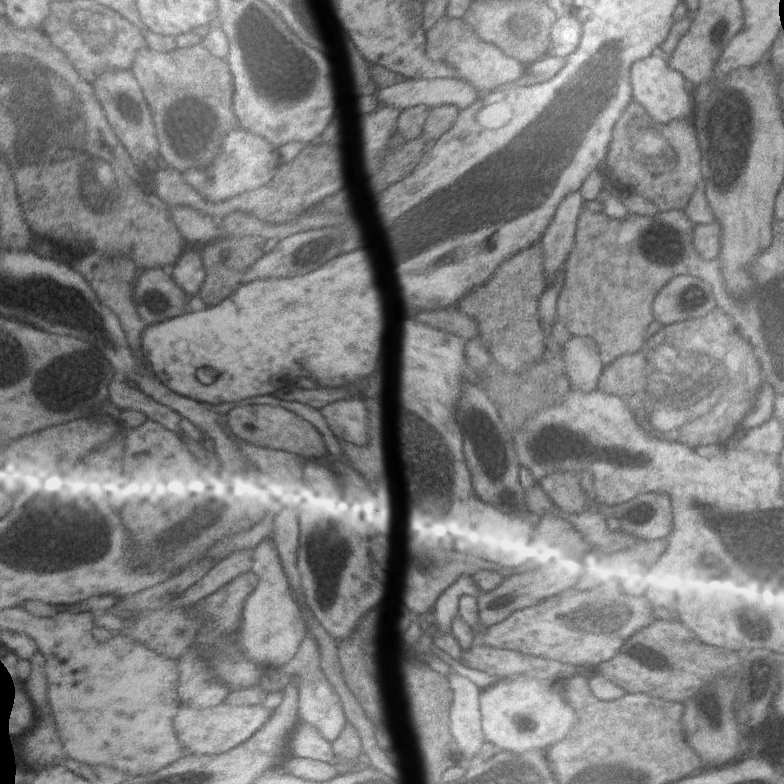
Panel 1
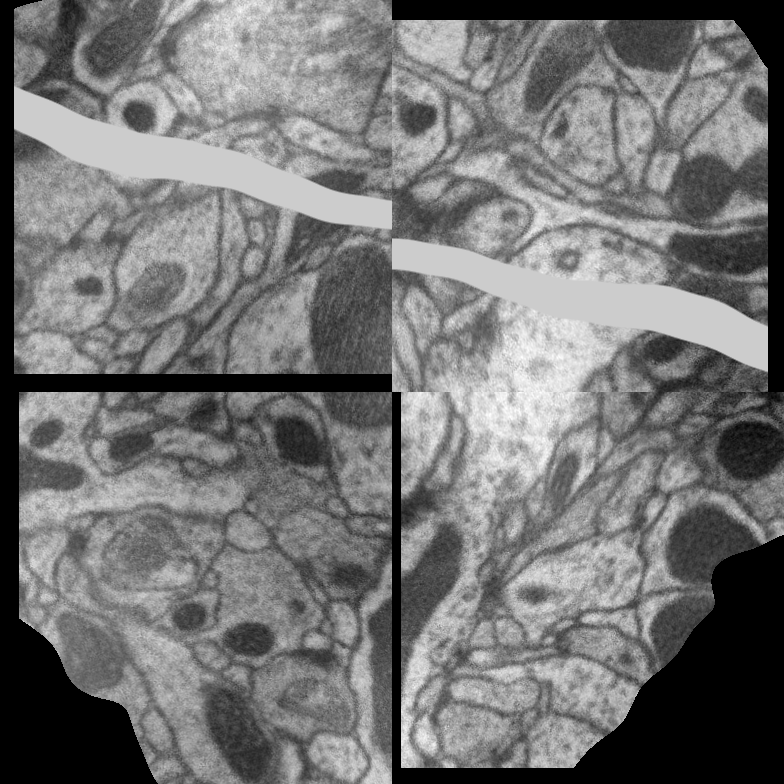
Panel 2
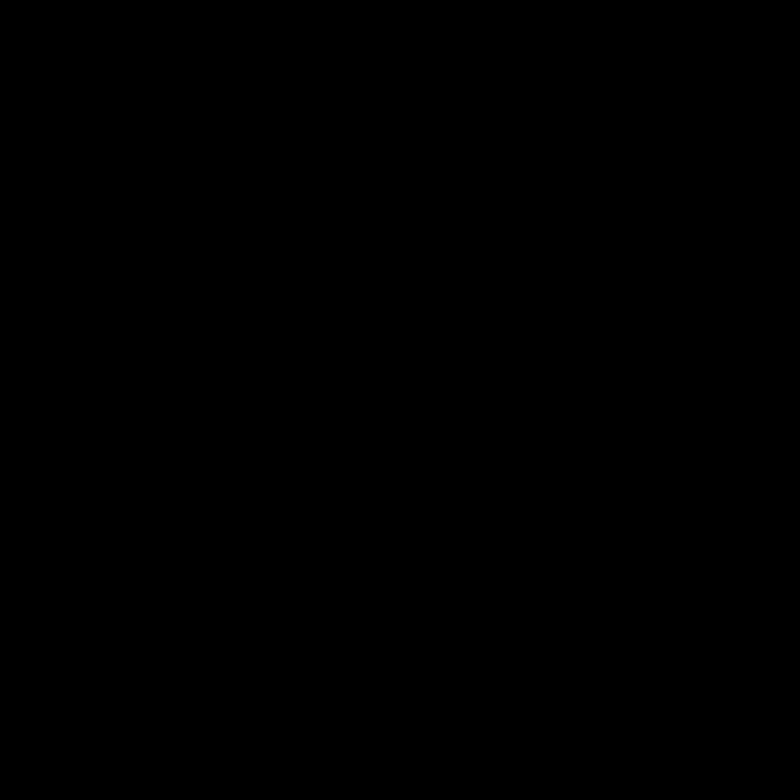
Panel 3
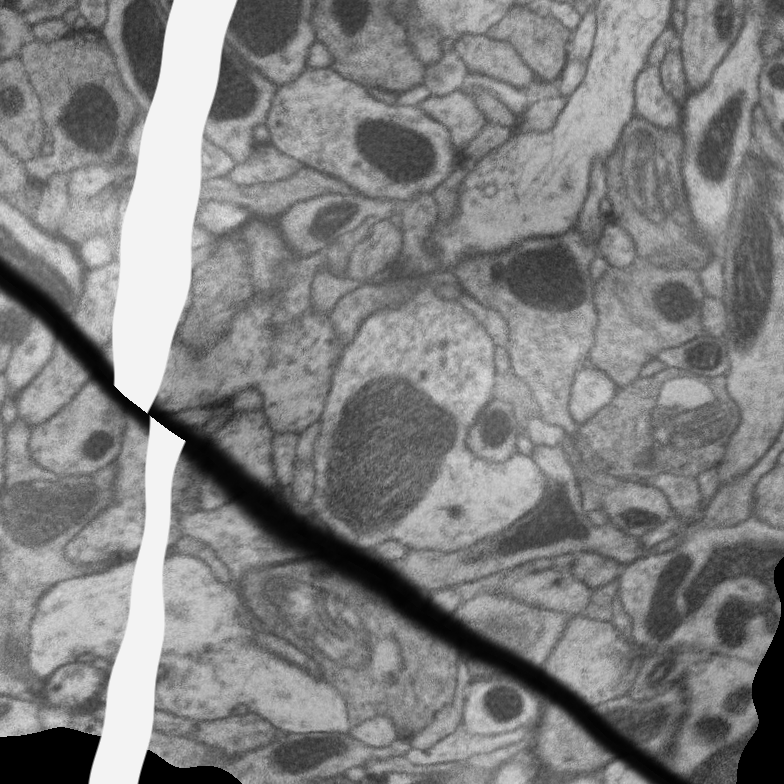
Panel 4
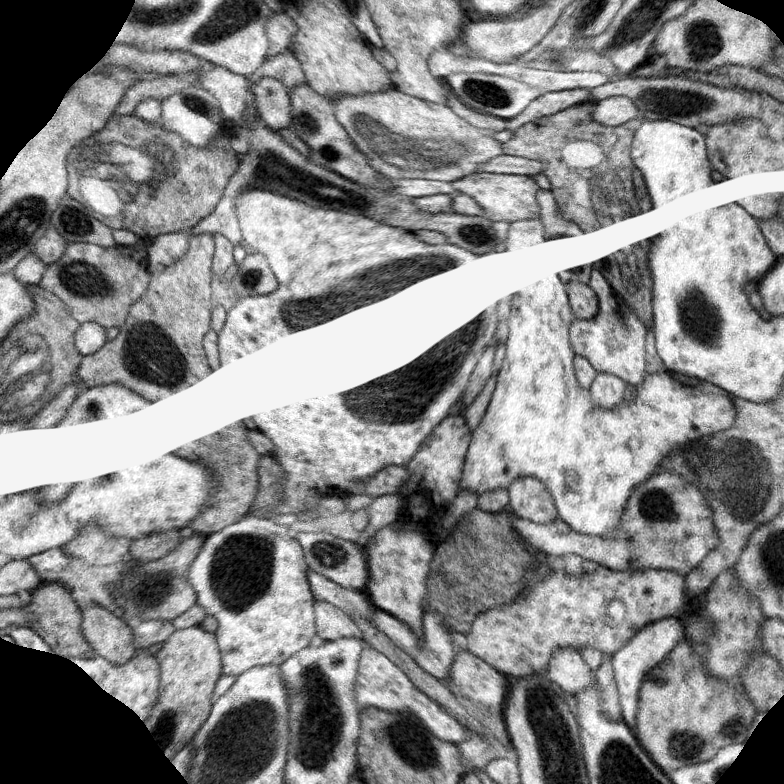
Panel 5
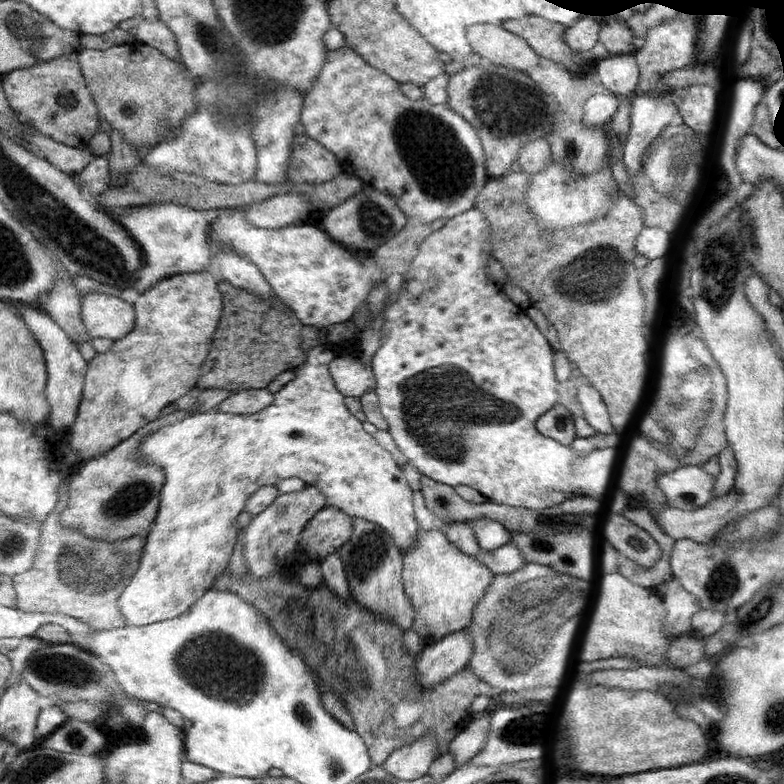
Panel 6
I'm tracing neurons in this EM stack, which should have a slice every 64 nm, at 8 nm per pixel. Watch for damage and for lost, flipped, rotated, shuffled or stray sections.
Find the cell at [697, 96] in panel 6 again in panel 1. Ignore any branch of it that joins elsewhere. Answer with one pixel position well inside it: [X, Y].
[662, 91]

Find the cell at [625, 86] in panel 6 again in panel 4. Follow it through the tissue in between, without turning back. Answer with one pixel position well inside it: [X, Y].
[584, 37]

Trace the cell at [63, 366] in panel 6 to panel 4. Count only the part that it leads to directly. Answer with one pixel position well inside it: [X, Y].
[35, 353]

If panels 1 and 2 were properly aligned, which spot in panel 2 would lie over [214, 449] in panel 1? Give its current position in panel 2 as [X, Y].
[533, 175]

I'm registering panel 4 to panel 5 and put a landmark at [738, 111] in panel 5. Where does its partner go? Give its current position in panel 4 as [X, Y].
[261, 767]

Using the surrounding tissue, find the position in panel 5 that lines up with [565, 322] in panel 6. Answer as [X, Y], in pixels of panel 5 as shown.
[192, 343]

